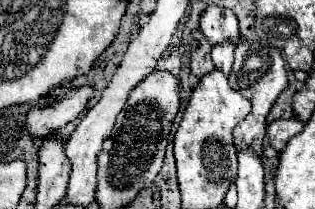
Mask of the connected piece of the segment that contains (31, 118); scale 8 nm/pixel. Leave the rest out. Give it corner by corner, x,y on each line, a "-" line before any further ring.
83,85
79,89
63,93
54,104
31,109
27,115
29,133
37,139
55,133
57,129
65,127
69,121
73,121
79,115
87,107
93,95
95,89
91,85

